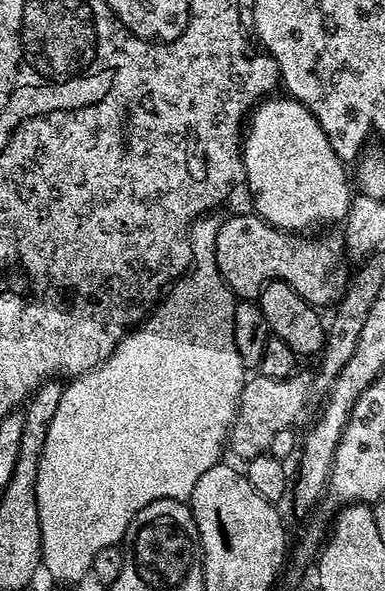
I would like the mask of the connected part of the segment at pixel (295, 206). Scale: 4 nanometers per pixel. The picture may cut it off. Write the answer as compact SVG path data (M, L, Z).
M290 97L275 98L268 98L252 110L243 136L243 174L245 176L245 187L251 190L251 199L255 202L254 214L262 217L269 225L280 227L283 231L292 233L307 233L310 232L310 227L319 227L322 223L342 224L346 220L353 202L353 196L351 196L351 191L353 195L353 183L349 178L348 168L337 157L337 153L333 153L333 145L329 145L329 137L325 137L325 129L321 129L317 117L313 117L313 113L309 113L309 109L305 105L301 105L297 100Z

